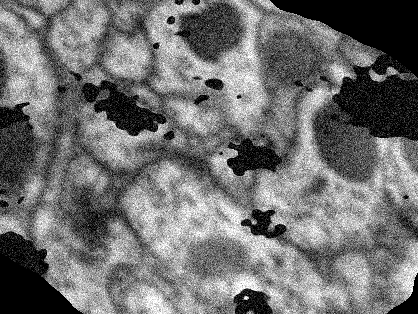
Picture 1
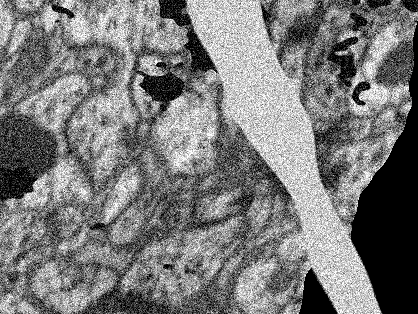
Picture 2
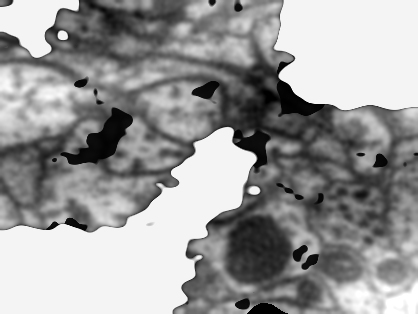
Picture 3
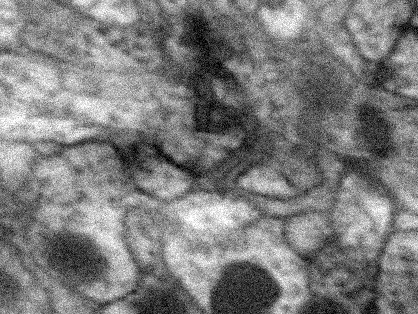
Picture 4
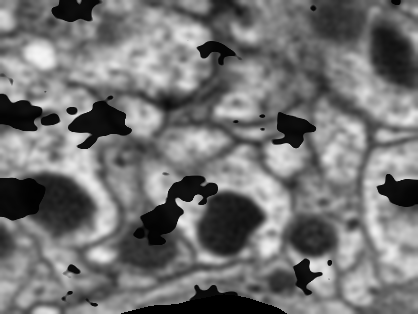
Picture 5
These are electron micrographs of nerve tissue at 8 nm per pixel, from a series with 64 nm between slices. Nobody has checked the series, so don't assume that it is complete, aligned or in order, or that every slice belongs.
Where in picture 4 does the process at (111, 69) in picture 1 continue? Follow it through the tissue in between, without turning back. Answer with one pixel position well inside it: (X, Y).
(306, 233)

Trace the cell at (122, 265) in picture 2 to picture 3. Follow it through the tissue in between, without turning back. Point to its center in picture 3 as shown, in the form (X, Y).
(327, 145)

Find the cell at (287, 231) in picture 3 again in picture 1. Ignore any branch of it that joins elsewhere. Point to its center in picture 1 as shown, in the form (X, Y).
(205, 48)

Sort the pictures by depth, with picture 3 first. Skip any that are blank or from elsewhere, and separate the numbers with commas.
3, 2, 4, 5, 1

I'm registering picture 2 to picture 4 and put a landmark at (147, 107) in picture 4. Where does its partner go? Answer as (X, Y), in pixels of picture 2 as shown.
(208, 131)

